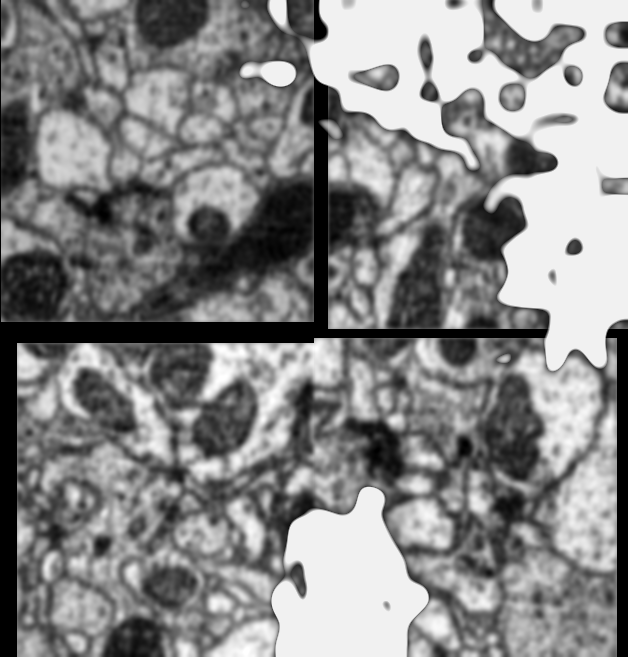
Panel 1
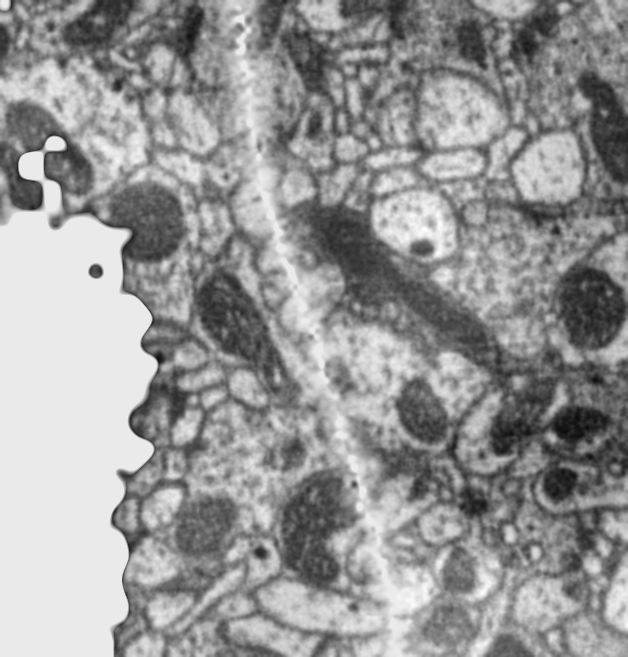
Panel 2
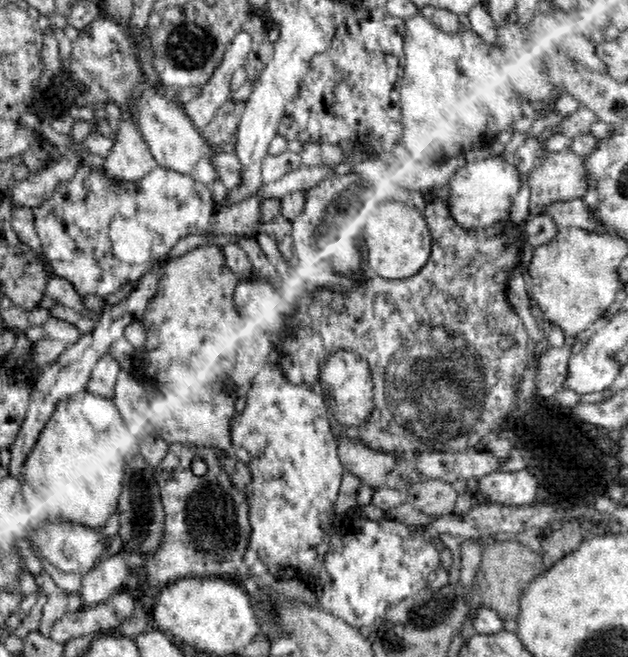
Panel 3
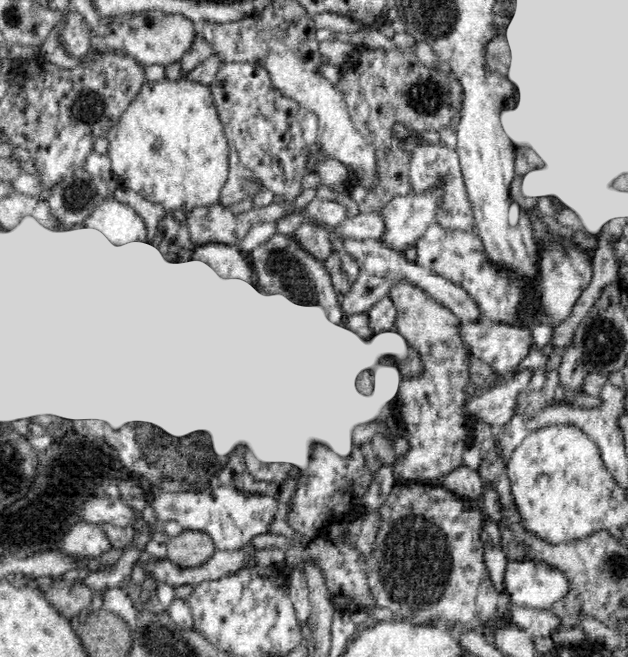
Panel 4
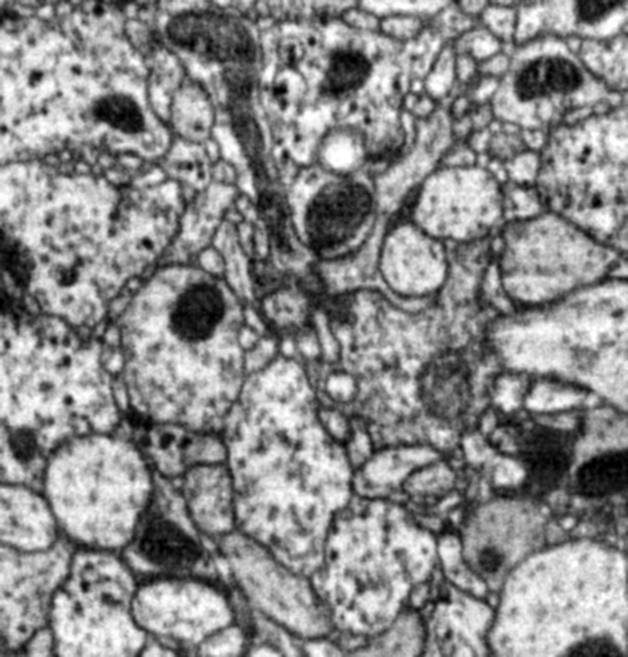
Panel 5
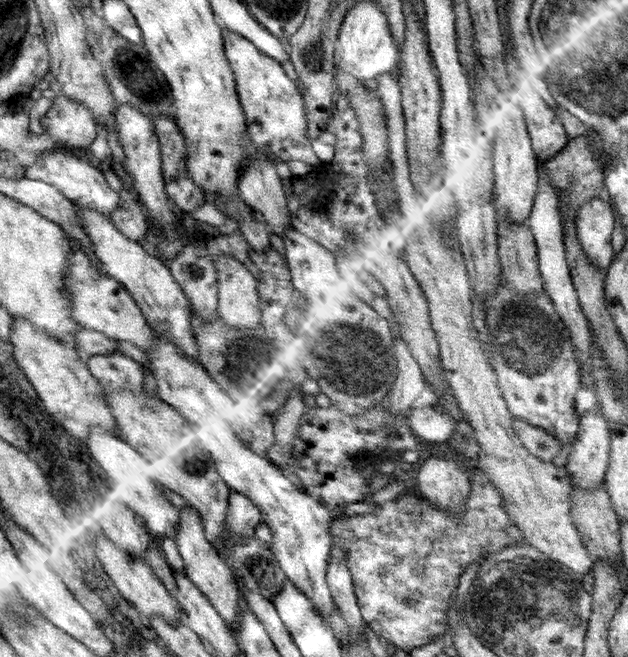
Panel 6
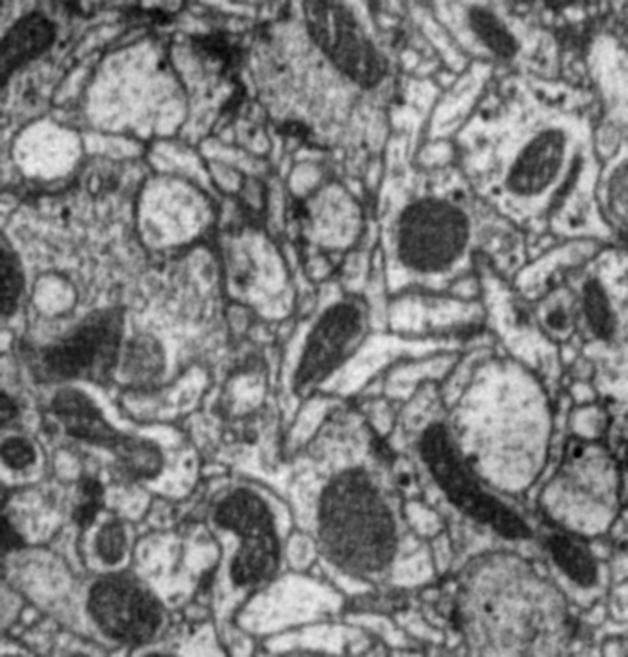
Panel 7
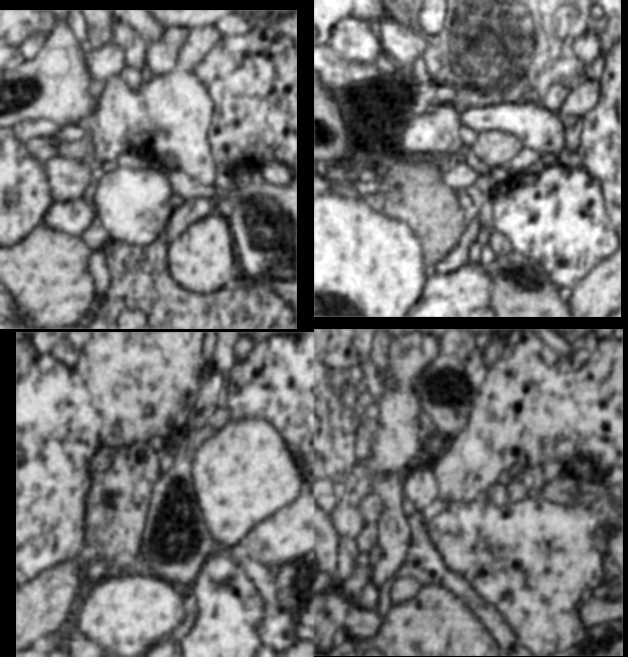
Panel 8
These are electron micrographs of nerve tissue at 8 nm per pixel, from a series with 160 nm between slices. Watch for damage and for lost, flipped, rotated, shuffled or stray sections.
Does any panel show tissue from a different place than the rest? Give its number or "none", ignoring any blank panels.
6

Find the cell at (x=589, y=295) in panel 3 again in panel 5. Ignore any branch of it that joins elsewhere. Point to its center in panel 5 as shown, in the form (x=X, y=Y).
(x=545, y=257)

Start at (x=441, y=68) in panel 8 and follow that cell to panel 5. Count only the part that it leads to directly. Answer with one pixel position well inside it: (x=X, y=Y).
(x=423, y=378)

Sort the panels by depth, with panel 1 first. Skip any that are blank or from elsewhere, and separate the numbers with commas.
1, 2, 7, 4, 3, 8, 5

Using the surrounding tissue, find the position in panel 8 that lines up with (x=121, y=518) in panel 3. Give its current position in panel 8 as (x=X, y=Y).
(x=202, y=516)

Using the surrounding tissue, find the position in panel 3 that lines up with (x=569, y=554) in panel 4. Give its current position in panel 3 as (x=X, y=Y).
(x=54, y=517)

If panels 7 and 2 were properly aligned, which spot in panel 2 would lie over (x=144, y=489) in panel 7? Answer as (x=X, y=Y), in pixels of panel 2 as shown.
(x=427, y=507)

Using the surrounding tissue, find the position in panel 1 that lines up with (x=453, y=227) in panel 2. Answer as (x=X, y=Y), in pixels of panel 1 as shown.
(x=177, y=211)

